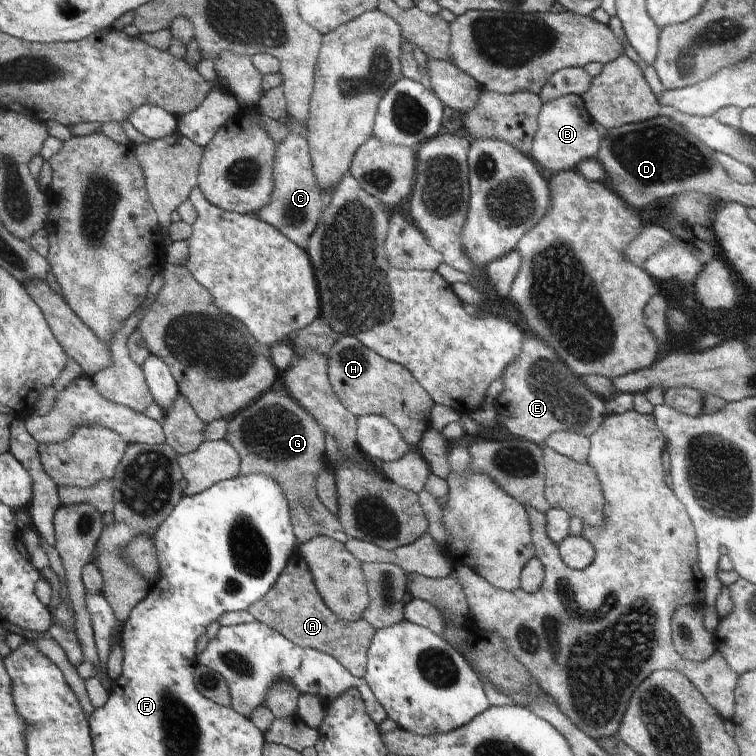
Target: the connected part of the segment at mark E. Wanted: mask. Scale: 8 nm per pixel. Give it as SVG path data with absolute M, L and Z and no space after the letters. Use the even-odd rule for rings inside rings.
M527 332L523 340L521 353L504 370L504 390L492 404L497 412L497 422L506 427L515 437L543 446L546 438L556 431L572 431L589 437L600 428L608 412L606 400L592 394L583 383L581 377L576 376L566 363L542 339Z

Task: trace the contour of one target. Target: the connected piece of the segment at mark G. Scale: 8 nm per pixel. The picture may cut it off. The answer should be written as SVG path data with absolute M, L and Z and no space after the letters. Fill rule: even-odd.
M270 390L230 418L225 439L239 454L240 475L264 473L281 486L288 501L293 534L299 543L308 542L311 538L322 535L333 538L344 545L345 542L348 542L349 536L344 532L337 515L332 514L320 502L317 495L317 475L329 463L325 454L325 435L321 426L290 395L280 396Z

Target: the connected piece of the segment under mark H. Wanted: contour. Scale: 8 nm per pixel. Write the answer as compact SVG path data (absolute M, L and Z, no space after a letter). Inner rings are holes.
M342 335L335 342L327 365L327 375L336 396L354 416L380 415L387 418L398 428L405 441L412 448L417 448L429 427L429 414L435 402L408 370L400 363L382 358L350 335Z

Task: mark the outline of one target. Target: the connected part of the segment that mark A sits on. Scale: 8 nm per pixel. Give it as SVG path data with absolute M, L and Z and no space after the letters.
M298 550L291 554L287 565L260 600L247 611L261 623L267 624L284 638L301 647L310 647L332 655L350 674L363 678L366 672L368 649L377 631L368 621L341 619L332 612L319 595L308 565Z

